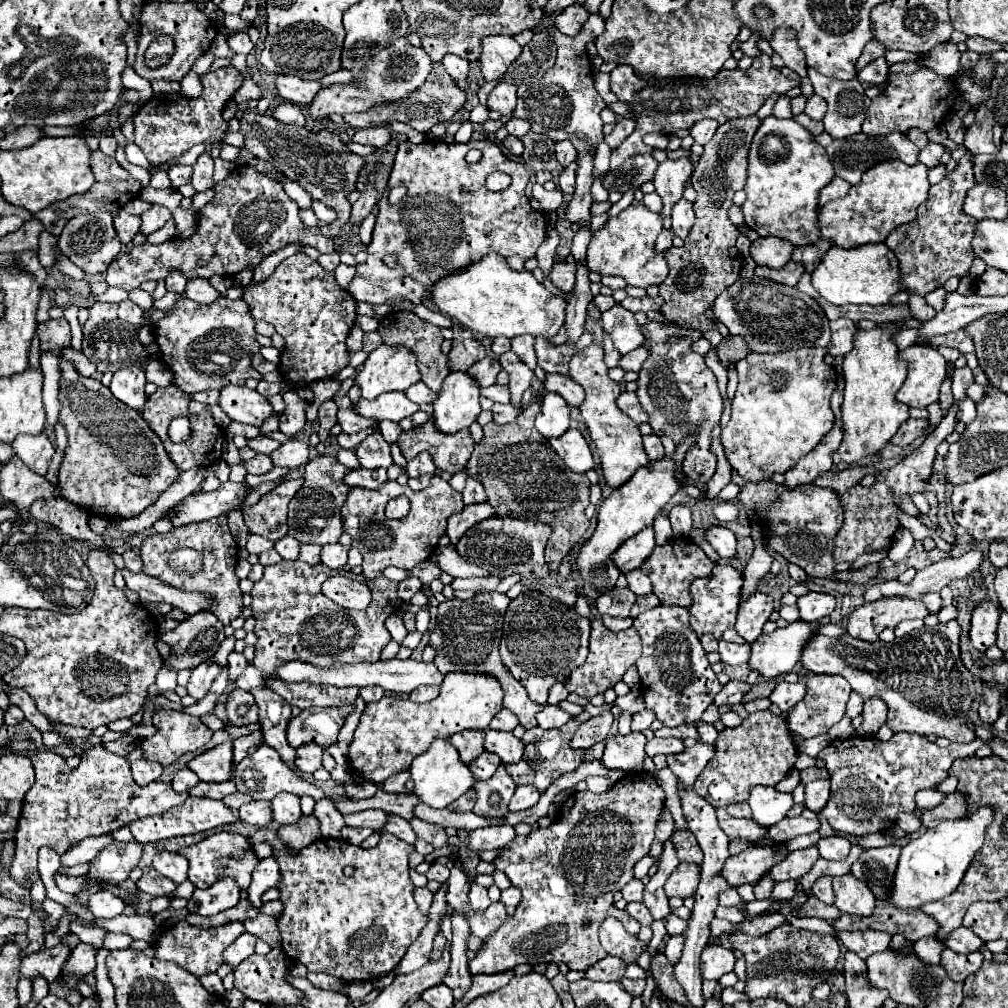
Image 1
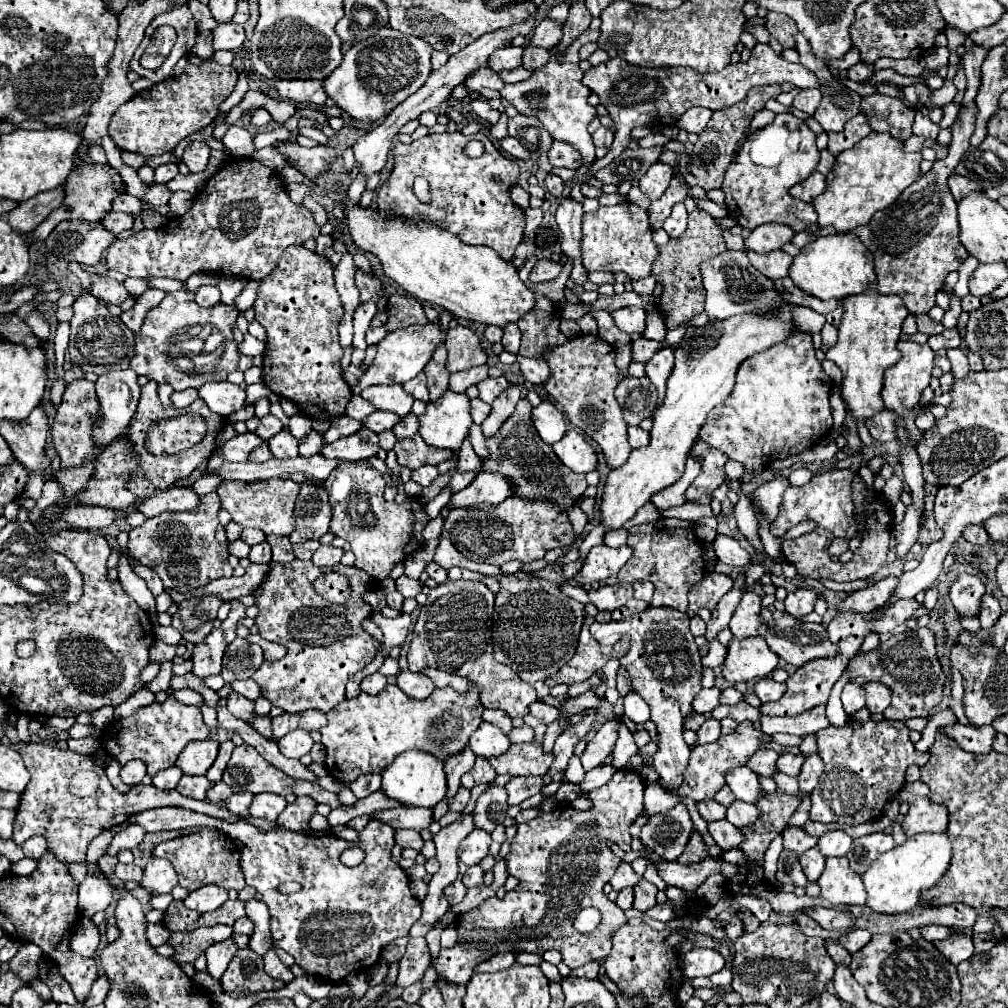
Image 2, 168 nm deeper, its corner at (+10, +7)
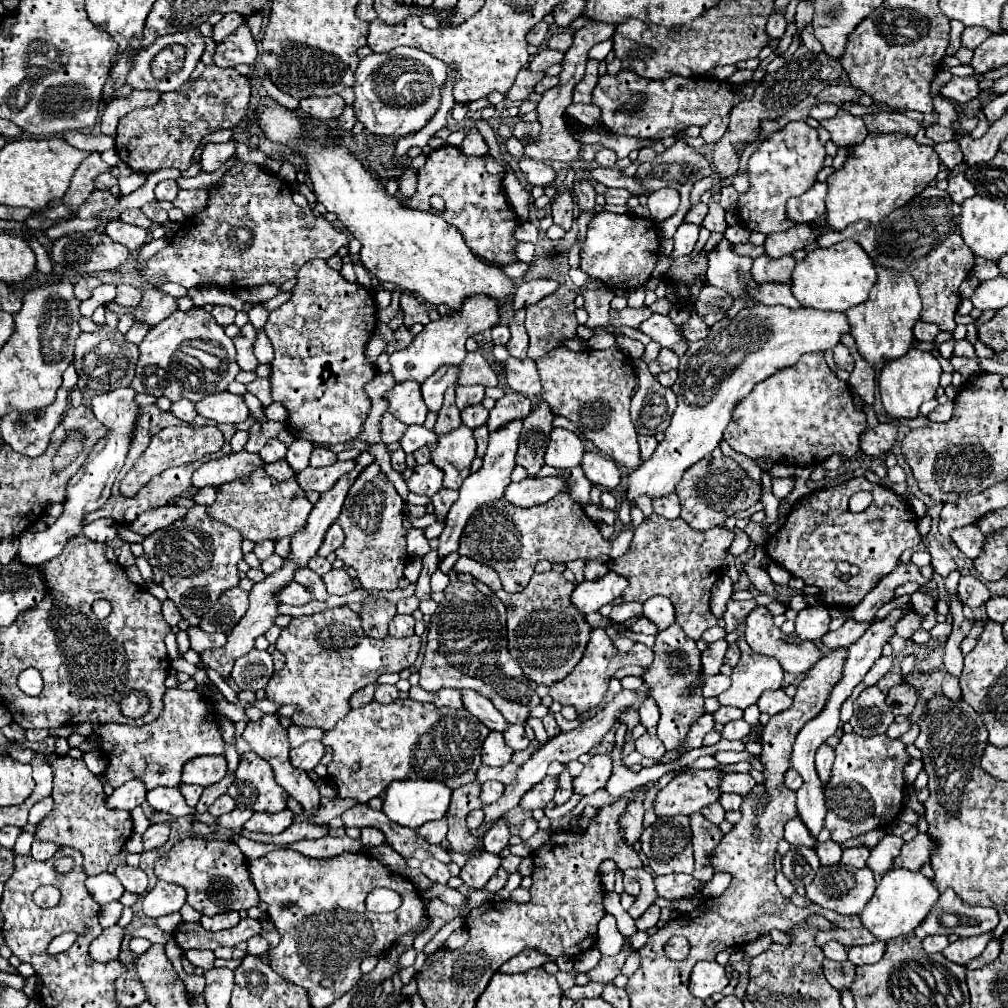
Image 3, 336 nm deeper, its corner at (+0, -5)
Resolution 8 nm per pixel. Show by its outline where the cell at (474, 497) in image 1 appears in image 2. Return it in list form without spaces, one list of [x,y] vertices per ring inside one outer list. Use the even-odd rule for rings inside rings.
[[[466,437],[464,445],[462,445],[462,451],[460,451],[460,459],[458,459],[458,467],[456,467],[456,469],[460,469],[460,471],[476,471],[476,473],[480,473],[480,467],[482,467],[480,457],[474,453],[474,449],[472,449],[468,437]]]

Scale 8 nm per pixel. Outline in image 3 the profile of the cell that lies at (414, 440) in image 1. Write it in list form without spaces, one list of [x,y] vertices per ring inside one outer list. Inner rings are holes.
[[[426,463],[426,465],[418,465],[406,483],[412,493],[432,497],[442,489],[442,479],[444,479],[442,471],[432,463]]]

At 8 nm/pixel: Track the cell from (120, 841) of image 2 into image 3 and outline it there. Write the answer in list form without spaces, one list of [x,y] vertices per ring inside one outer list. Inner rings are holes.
[[[156,823],[150,825],[148,831],[144,833],[144,851],[152,851],[168,841],[170,835],[170,823]]]

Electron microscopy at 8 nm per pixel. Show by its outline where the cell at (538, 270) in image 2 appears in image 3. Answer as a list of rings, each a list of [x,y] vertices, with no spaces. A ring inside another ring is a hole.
[[[536,279],[536,281],[526,281],[522,283],[516,293],[514,293],[514,299],[512,299],[512,309],[518,311],[522,307],[528,307],[540,299],[544,299],[546,295],[554,293],[558,287],[556,281],[552,279]]]

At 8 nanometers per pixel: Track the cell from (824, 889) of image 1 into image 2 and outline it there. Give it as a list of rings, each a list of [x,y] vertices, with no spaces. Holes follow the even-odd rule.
[[[812,847],[800,855],[800,865],[802,865],[802,871],[804,871],[808,883],[816,883],[816,879],[820,877],[820,871],[824,871],[824,863],[826,863],[826,859],[818,851],[818,847]]]

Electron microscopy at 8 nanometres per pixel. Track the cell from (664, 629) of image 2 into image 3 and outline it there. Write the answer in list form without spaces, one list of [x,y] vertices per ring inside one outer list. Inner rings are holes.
[[[674,623],[658,633],[654,655],[654,663],[648,667],[642,679],[652,689],[652,699],[658,703],[662,713],[658,721],[658,739],[668,751],[676,751],[686,739],[690,725],[704,715],[704,697],[700,693],[700,651],[696,641],[690,639],[682,627],[678,627],[678,623]]]

